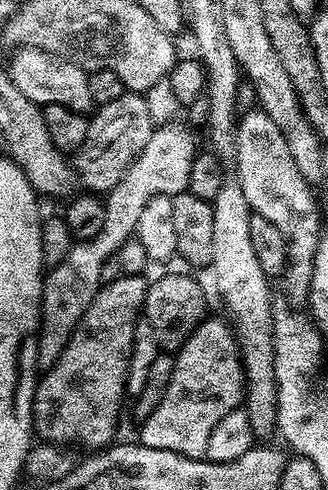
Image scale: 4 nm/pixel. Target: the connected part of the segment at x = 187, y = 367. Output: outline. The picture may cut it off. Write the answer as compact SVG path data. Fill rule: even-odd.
M205 318L190 334L190 338L184 345L178 349L174 356L174 374L170 374L170 382L166 386L166 394L162 394L162 402L158 402L158 406L153 412L143 420L139 425L140 436L138 436L139 443L150 446L154 450L174 450L183 456L194 456L197 458L203 457L207 450L207 442L210 441L210 436L214 434L214 428L226 414L231 411L239 409L246 400L246 381L244 378L244 361L240 358L240 345L236 343L236 333L227 319L212 320L212 318Z

